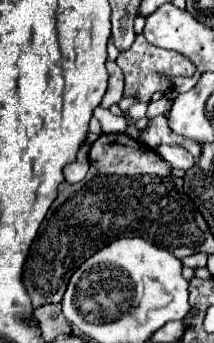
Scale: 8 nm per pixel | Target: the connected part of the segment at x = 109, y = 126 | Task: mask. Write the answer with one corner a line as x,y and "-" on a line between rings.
96,107
94,109
94,117
99,120
102,132
108,133
124,133
128,124
123,116
112,115
108,109

